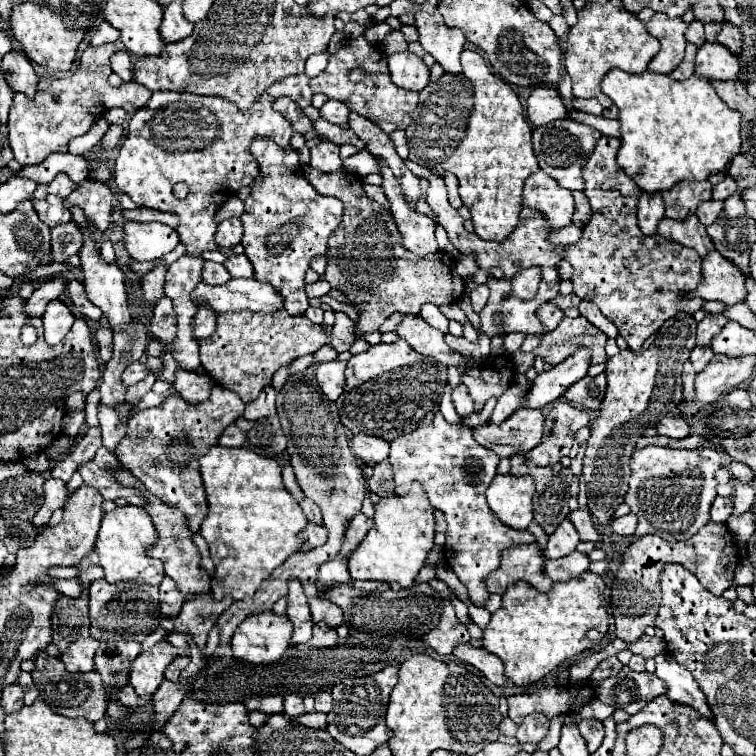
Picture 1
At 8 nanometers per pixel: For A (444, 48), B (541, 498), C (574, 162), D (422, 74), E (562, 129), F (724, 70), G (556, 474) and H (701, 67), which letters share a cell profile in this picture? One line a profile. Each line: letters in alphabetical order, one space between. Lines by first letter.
A
B G
C E
D
F H

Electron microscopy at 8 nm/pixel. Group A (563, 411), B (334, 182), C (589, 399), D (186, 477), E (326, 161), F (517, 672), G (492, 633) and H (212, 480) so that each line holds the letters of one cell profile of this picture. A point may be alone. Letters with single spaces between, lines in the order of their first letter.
A
B
C
D
E
F G
H

